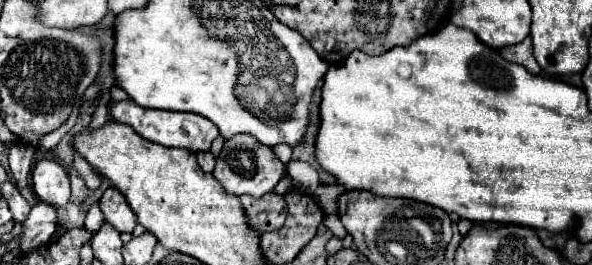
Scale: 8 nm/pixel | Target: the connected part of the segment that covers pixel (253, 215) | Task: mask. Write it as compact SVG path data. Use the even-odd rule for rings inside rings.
M267 192L261 198L251 198L251 196L241 196L239 198L241 204L245 206L249 224L253 230L257 232L273 232L279 230L285 222L285 198L275 194L275 192Z

